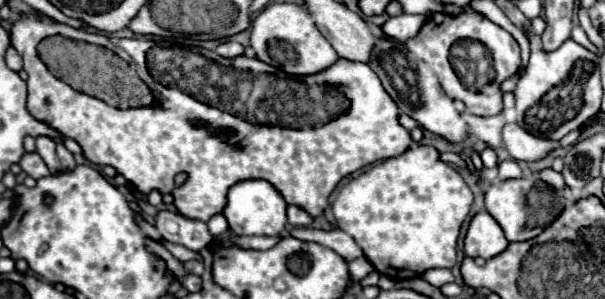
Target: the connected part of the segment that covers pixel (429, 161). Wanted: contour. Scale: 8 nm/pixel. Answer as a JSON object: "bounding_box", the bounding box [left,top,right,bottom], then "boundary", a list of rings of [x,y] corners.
{"bounding_box":[331,144,473,280],"boundary":[[[415,144],[407,152],[395,158],[377,162],[371,170],[361,172],[349,184],[345,184],[331,204],[337,228],[355,238],[363,248],[367,260],[379,270],[379,274],[393,280],[407,280],[423,276],[431,268],[453,268],[457,258],[457,240],[461,226],[469,214],[473,194],[463,182],[461,174],[441,160],[435,146]]]}

